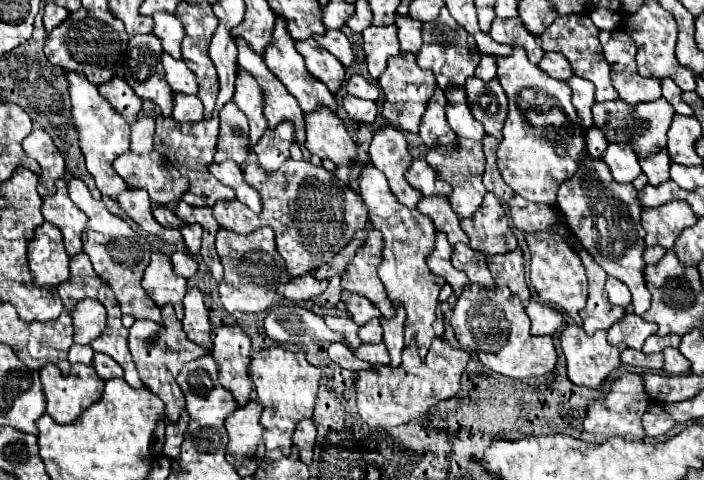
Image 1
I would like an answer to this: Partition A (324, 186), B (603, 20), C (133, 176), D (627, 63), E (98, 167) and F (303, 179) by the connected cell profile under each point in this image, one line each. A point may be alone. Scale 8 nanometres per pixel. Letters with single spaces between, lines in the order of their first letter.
A F
B
C
D
E

